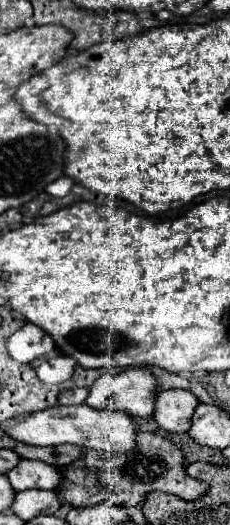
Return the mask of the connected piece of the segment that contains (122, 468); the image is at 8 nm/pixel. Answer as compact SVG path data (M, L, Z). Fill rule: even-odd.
M139 432L137 442L139 442L139 446L127 454L115 454L115 452L105 452L105 450L87 450L83 460L77 460L73 466L63 468L63 474L67 476L65 486L59 488L59 494L63 494L63 502L71 504L71 506L89 506L89 504L97 504L97 502L113 502L119 506L137 506L137 504L143 504L145 494L151 490L163 490L169 494L177 494L183 500L197 500L207 494L209 486L187 474L185 464L183 464L185 462L183 450L177 444L173 444L171 440L163 438L157 432ZM81 468L85 470L85 472L81 472L83 474L81 482L85 484L83 490L79 490L81 484L69 480L69 478L73 478L73 472L81 470ZM89 474L91 474L91 480L99 480L99 484L93 484L91 490L87 490Z

